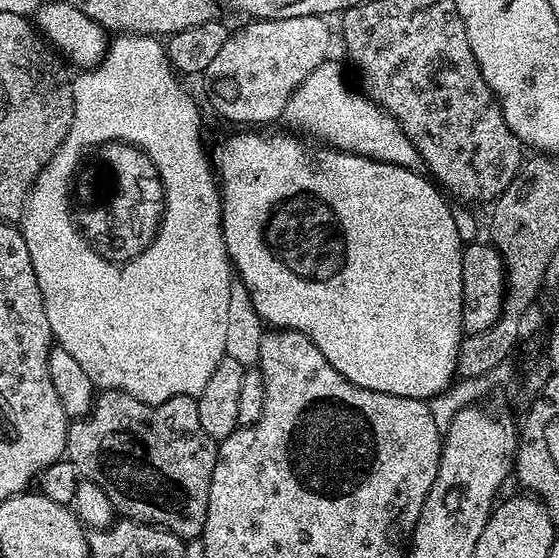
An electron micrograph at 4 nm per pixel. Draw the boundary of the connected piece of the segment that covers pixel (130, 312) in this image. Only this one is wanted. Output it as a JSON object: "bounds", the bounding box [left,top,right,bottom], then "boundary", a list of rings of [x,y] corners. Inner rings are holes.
{"bounds":[21,35,233,404],"boundary":[[[116,35],[107,45],[103,62],[78,75],[71,85],[73,126],[65,142],[57,146],[57,154],[53,154],[53,158],[45,162],[41,174],[37,174],[31,193],[27,195],[21,221],[25,246],[29,246],[29,258],[33,258],[33,274],[37,274],[37,286],[41,286],[51,335],[58,347],[69,350],[69,355],[81,365],[85,374],[89,374],[96,389],[112,388],[146,404],[160,404],[174,396],[197,398],[201,390],[205,390],[205,382],[209,382],[213,370],[217,370],[217,362],[226,356],[225,333],[233,265],[227,258],[223,241],[219,184],[208,149],[203,149],[203,140],[199,137],[195,104],[179,85],[180,77],[171,67],[164,41],[157,36]],[[112,142],[140,148],[159,171],[164,190],[163,221],[155,241],[141,255],[123,263],[97,255],[83,237],[73,215],[75,175],[83,159]]]}

